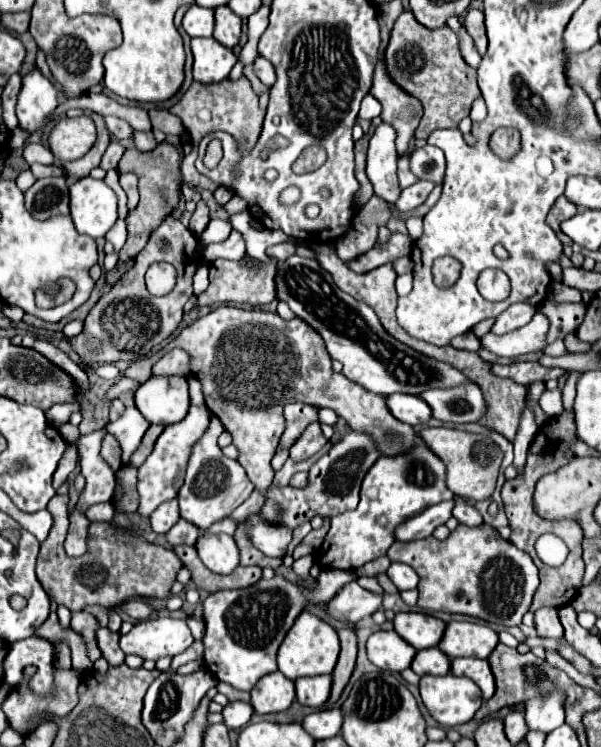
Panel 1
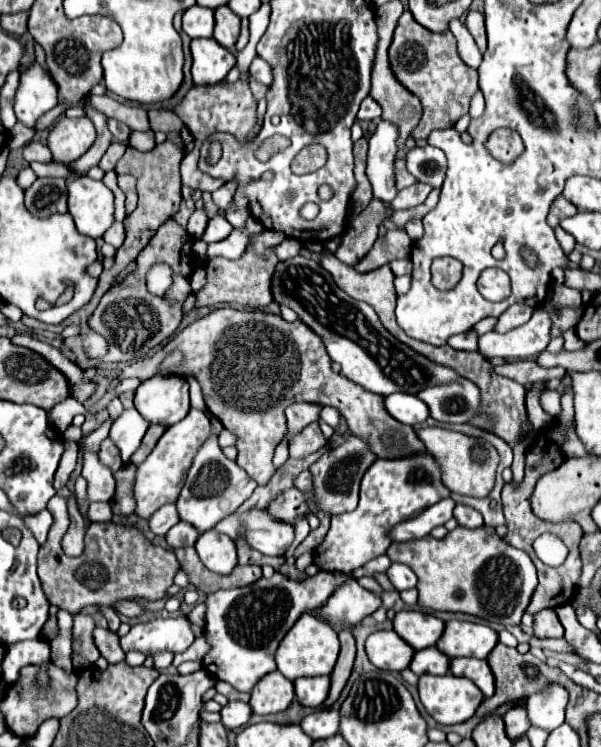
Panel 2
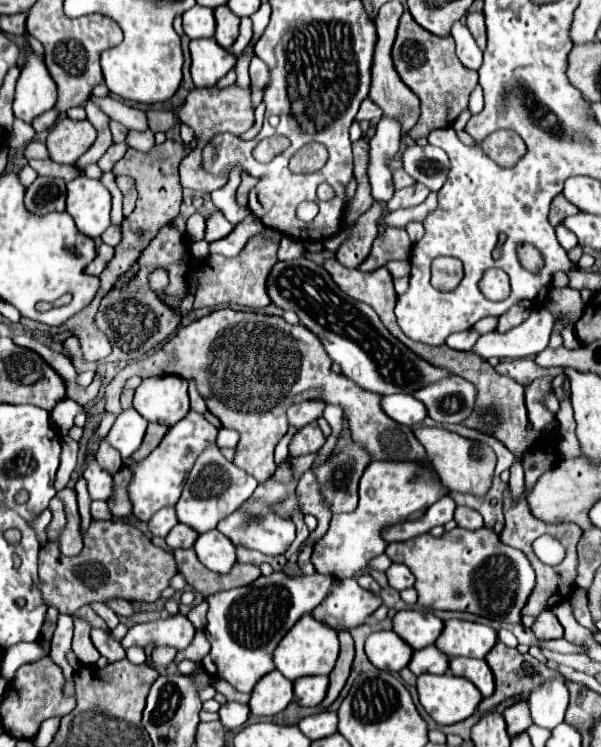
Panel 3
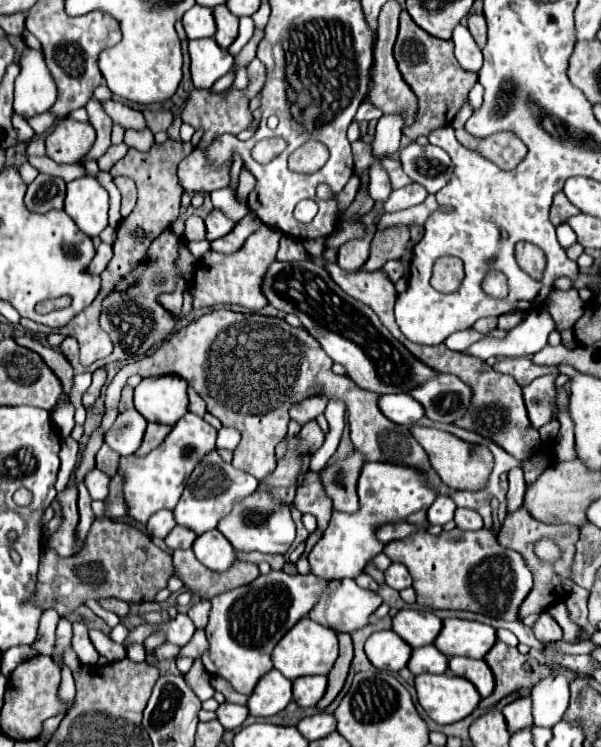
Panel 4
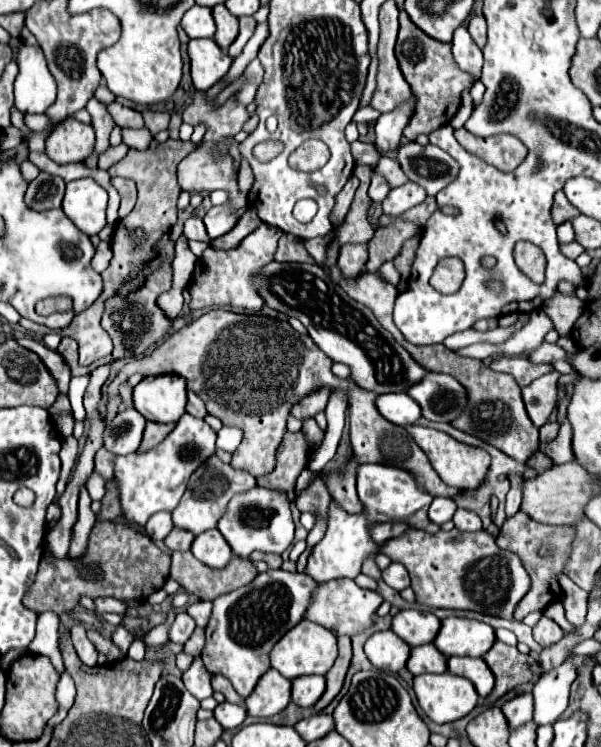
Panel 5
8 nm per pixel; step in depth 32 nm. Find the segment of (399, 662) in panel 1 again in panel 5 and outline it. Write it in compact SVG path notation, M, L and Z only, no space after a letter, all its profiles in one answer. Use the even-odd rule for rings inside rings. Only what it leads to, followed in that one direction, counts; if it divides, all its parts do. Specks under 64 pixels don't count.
M392 630L386 632L374 632L364 646L364 652L372 666L386 670L386 672L398 672L406 666L406 660L410 656L410 646L398 638Z

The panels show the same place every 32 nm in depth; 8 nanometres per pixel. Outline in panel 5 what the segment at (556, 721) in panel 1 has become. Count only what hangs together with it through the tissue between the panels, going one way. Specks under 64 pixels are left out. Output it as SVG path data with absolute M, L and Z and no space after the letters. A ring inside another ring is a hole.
M564 660L560 666L544 672L534 684L534 720L538 724L554 724L568 706L570 684L576 678L572 662Z

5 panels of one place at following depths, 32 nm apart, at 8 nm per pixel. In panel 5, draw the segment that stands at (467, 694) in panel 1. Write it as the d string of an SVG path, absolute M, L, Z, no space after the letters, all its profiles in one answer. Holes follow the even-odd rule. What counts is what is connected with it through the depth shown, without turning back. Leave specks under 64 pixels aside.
M448 672L414 676L412 688L420 708L436 724L464 718L478 702L474 684L464 676L452 676Z

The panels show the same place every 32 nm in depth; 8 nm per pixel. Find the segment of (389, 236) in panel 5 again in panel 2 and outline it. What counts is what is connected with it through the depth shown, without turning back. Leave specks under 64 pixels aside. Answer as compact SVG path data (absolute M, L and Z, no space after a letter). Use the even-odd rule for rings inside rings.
M388 230L384 238L378 238L372 246L372 250L356 264L358 272L370 272L376 270L392 260L408 258L412 250L412 240L404 230Z

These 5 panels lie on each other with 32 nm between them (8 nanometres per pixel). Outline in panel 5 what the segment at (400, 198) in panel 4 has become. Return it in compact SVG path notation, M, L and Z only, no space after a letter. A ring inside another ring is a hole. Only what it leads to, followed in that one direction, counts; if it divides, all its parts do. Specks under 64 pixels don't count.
M406 182L404 186L390 190L390 194L384 198L384 202L382 202L384 214L396 218L396 216L404 214L406 210L422 204L426 200L426 196L428 194L424 192L424 188L420 188L414 182Z

